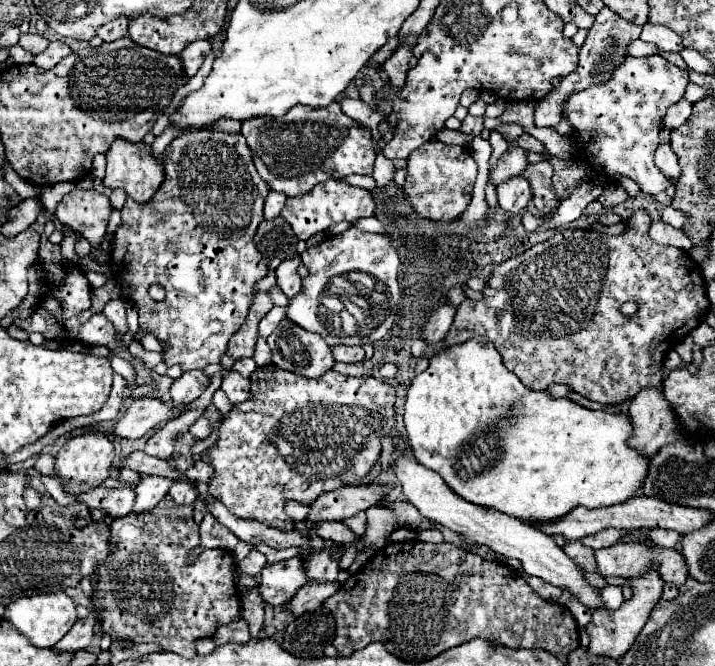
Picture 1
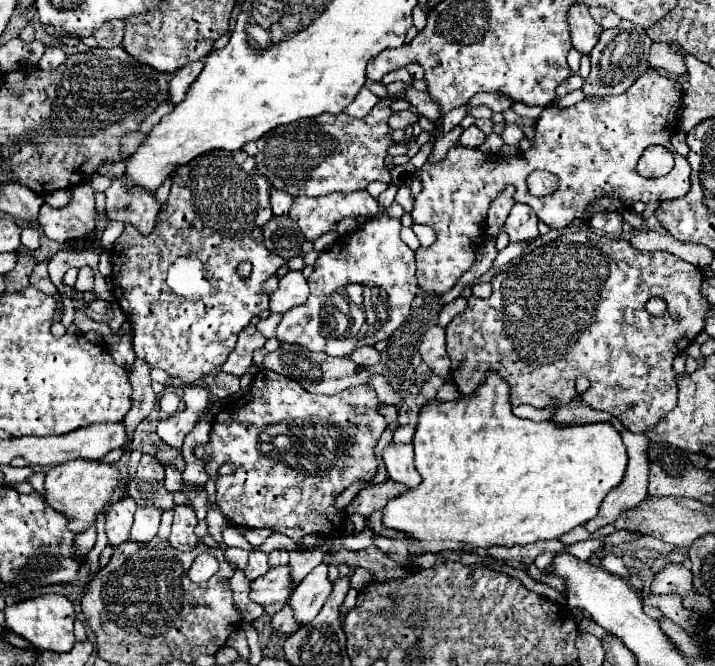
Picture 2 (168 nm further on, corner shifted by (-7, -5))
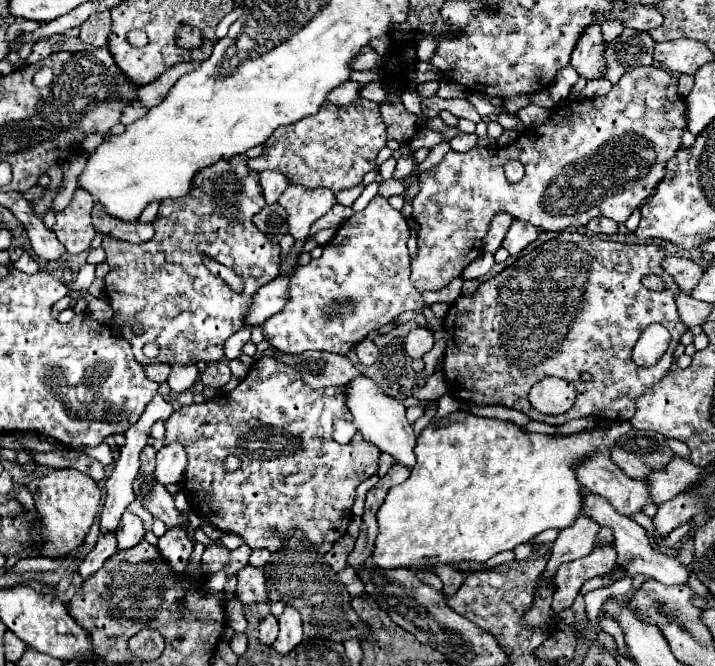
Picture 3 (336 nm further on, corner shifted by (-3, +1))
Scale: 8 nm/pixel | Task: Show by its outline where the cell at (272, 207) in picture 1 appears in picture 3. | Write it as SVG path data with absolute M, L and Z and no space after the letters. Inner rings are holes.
M266 170L266 172L260 174L260 184L262 184L264 198L266 198L268 204L278 202L282 192L288 188L288 180L284 180L284 174L272 172L272 170Z

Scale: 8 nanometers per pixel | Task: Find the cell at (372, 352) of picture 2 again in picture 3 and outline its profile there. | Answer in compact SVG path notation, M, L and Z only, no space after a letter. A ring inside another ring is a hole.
M362 340L358 346L356 346L356 356L360 358L360 364L364 366L370 366L376 362L378 358L378 346L372 342L372 340Z

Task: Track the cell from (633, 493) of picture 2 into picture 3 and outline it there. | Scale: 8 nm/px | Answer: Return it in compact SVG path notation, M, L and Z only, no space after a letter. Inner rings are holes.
M578 516L578 520L572 526L560 530L558 538L552 544L546 574L552 578L560 564L588 556L596 546L598 530L600 526L594 524L590 516Z

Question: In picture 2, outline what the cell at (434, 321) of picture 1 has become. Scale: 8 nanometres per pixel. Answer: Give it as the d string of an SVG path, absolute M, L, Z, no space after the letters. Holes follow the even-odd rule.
M432 326L426 330L422 344L420 344L420 356L432 370L432 374L440 376L442 380L450 380L450 358L446 354L444 346L444 328Z

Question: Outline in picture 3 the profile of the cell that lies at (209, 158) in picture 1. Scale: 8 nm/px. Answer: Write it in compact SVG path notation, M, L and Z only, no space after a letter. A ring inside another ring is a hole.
M232 156L230 160L218 160L216 164L210 164L208 168L200 168L200 172L196 172L194 180L192 180L192 192L188 192L188 196L184 196L184 200L164 200L160 204L160 210L158 210L158 216L154 218L154 228L156 228L156 234L152 240L144 242L144 244L128 244L128 242L122 242L122 240L112 240L112 236L104 236L102 240L102 248L106 250L106 264L110 266L110 272L106 274L104 278L104 284L106 284L106 296L110 298L110 306L112 310L116 312L118 316L118 322L122 324L122 336L132 344L132 350L134 350L134 358L140 362L140 364L150 364L150 362L160 362L160 364L170 364L170 366L188 366L188 364L198 364L198 362L220 362L224 360L224 342L236 334L242 326L244 326L244 316L248 314L248 308L252 304L252 296L256 294L258 288L262 288L264 284L268 284L270 280L274 280L278 274L280 274L280 248L274 246L254 224L252 224L252 216L256 212L260 212L264 208L264 196L262 196L262 188L260 188L260 182L258 182L258 174L248 170L246 168L246 162L242 156ZM200 254L208 254L212 256L214 260L218 260L220 264L228 266L230 270L234 270L242 280L244 280L244 290L238 294L234 292L224 280L218 280L216 276L212 276L206 266L202 266L202 260L200 260ZM258 266L262 270L262 276L260 278L254 278L250 274L250 270ZM132 322L140 322L144 326L144 332L142 334L134 334L132 332ZM150 342L156 342L158 348L160 348L160 354L156 358L146 358L144 356L144 346L150 344Z

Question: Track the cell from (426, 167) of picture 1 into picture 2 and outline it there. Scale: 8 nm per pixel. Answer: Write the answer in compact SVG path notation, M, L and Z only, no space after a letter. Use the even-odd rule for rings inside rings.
M650 68L648 74L644 74L642 78L638 78L624 94L618 94L618 96L604 96L604 98L600 98L600 96L588 96L588 98L584 98L582 102L578 102L576 106L570 106L570 108L554 108L554 106L546 106L544 112L540 114L538 122L536 122L534 146L532 146L528 152L518 152L516 156L502 156L502 154L484 154L482 150L472 150L472 148L454 146L442 162L438 162L438 164L426 162L424 168L418 172L418 176L422 178L424 188L422 188L422 192L416 196L414 210L412 210L412 218L414 218L414 224L428 224L428 226L436 232L436 242L434 242L432 246L428 246L428 248L418 248L418 250L416 250L416 268L418 268L418 270L416 270L416 280L418 280L418 286L420 286L426 294L444 294L444 292L448 292L448 290L452 290L452 288L456 286L456 282L460 280L460 276L462 276L466 270L470 270L470 266L474 264L477 249L485 242L484 224L486 222L488 208L490 208L490 202L492 202L492 200L494 200L508 184L514 184L514 186L516 186L514 202L528 204L528 206L534 210L534 214L538 216L538 220L544 222L546 226L554 228L554 230L568 228L574 220L584 220L584 222L588 222L596 212L616 212L616 214L622 214L622 212L628 210L634 202L644 202L644 204L646 204L646 202L664 202L664 200L674 200L674 198L680 198L680 196L688 194L688 190L690 190L690 166L688 166L686 158L680 156L678 152L674 152L674 148L672 148L672 144L670 144L670 138L672 138L672 124L674 124L676 118L678 118L680 104L682 104L682 90L680 90L678 80L664 78L664 76L656 74L656 70ZM656 144L660 144L660 146L672 150L672 152L674 152L674 158L676 158L676 164L674 164L674 168L672 168L670 174L666 174L666 176L662 176L662 178L656 178L656 180L648 180L648 178L638 176L638 172L636 172L636 162L638 162L638 158L642 156L642 152L644 152L648 146L656 146ZM532 170L548 170L548 172L552 172L552 174L558 178L558 182L560 182L558 190L552 192L552 194L548 194L548 196L544 196L544 198L532 196L532 194L528 192L528 186L526 186L526 176L528 176Z

